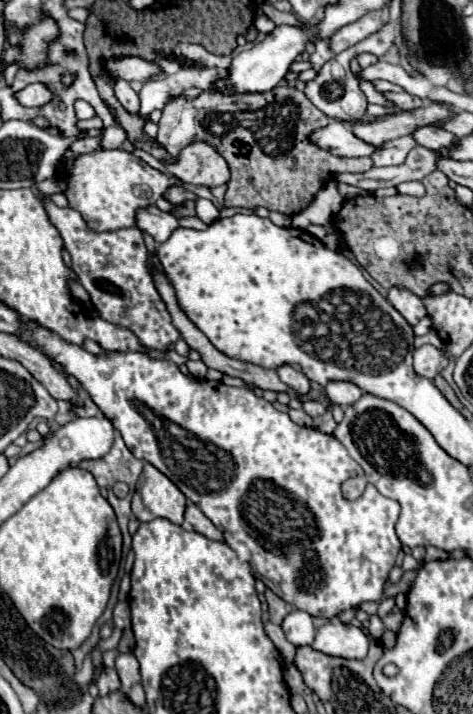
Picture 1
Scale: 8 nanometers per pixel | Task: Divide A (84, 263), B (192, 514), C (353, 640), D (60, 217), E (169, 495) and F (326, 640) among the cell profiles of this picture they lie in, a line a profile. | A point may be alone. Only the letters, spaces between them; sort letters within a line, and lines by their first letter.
A D
B
C F
E

